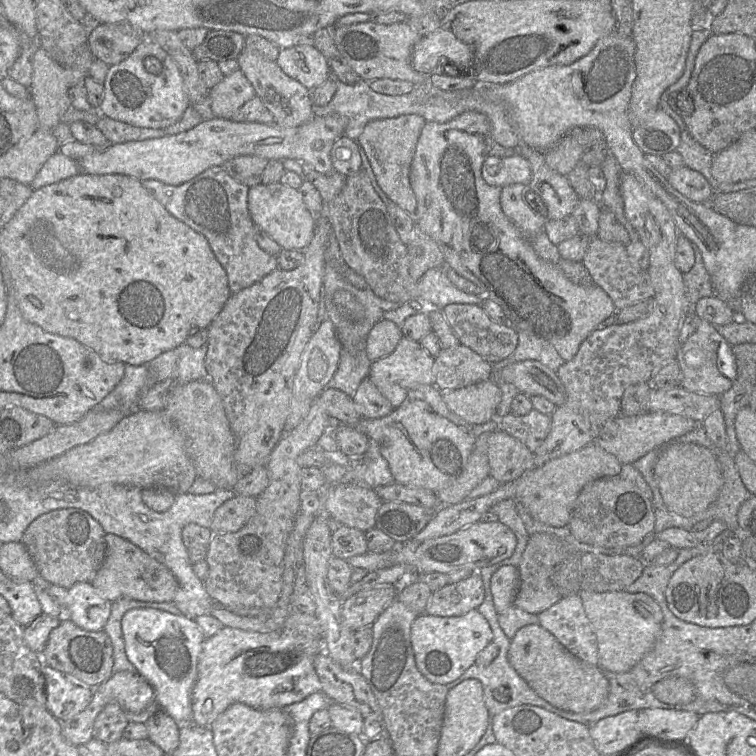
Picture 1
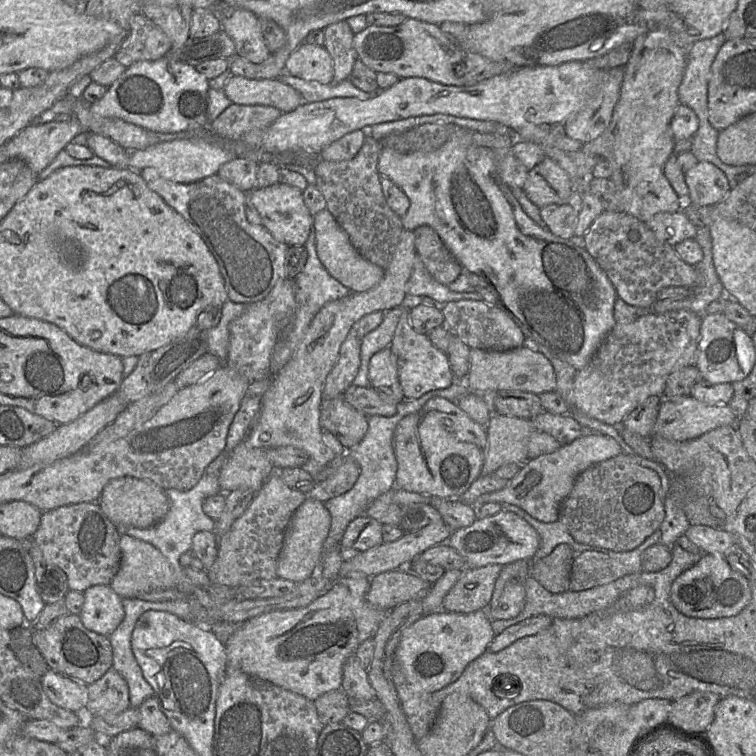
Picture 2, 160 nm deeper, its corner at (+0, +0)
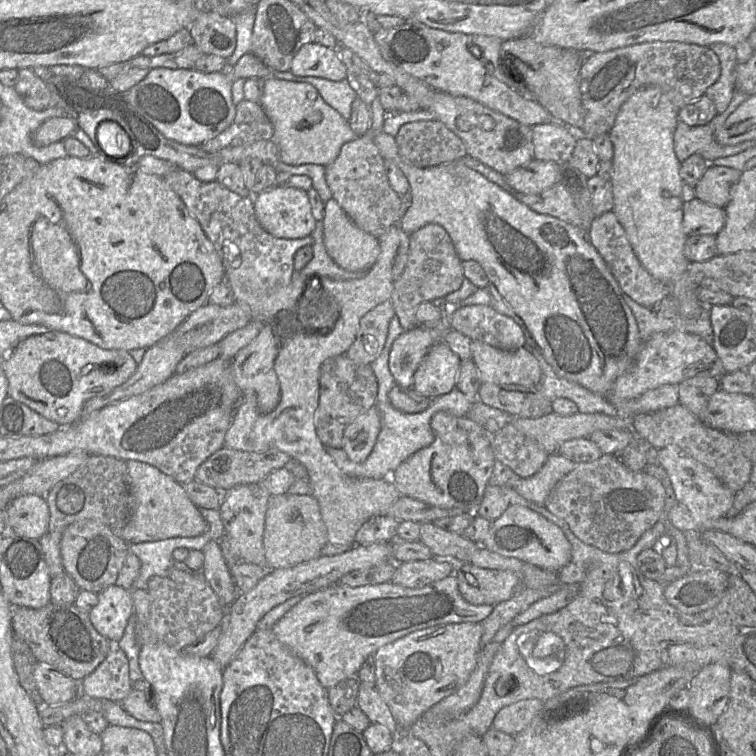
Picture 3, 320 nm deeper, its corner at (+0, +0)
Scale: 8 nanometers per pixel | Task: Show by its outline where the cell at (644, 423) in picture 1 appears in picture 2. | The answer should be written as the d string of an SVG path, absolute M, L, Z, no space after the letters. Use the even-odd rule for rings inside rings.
M686 397L663 398L658 410L653 433L674 441L695 439L721 426L736 426L738 415L729 404L708 405L697 399Z

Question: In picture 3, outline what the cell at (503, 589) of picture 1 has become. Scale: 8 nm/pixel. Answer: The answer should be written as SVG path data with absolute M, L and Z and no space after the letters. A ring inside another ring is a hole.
M454 573L421 588L407 588L391 582L357 587L337 584L302 596L301 600L272 626L272 631L281 643L315 671L321 685L328 689L345 679L357 677L366 657L374 655L382 646L431 626L482 622L493 609L494 605L474 605L467 602L458 590L458 580Z

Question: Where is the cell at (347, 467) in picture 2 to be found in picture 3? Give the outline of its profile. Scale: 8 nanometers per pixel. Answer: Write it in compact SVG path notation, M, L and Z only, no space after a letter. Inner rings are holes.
M375 406L359 415L344 430L343 447L348 458L356 463L366 460L381 429L381 418Z

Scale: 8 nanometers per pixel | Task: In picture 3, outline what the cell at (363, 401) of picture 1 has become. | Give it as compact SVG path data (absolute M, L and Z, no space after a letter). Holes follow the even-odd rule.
M448 323L437 328L414 327L400 334L393 342L388 366L397 386L410 389L414 374L430 348L442 341L450 327Z

